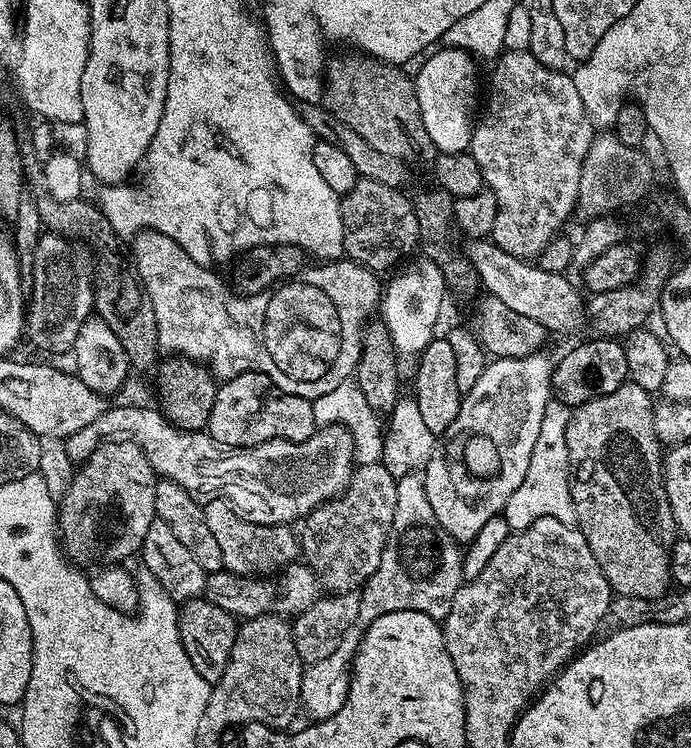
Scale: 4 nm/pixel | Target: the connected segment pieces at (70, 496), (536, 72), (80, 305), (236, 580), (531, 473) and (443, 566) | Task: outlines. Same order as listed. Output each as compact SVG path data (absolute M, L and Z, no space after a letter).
M109 438L99 444L90 458L79 465L80 473L72 480L72 485L58 500L58 539L64 555L73 562L92 560L95 556L109 556L109 561L124 562L128 555L141 551L138 542L144 542L140 534L147 534L150 522L156 519L154 490L158 479L148 456L139 444L131 438Z
M505 51L503 55L495 61L495 64L496 69L492 72L492 85L488 88L488 105L486 105L485 108L483 105L482 115L477 119L473 127L470 151L474 162L478 162L478 166L482 170L482 178L484 179L487 191L492 192L496 199L494 230L490 237L492 243L496 244L502 250L506 250L506 254L516 256L519 260L531 261L533 258L539 257L543 249L547 247L557 233L561 231L560 226L563 224L564 219L566 219L571 212L575 213L577 211L580 198L582 162L586 158L586 154L592 145L594 129L590 118L586 114L586 106L582 106L582 97L578 94L578 86L574 86L571 75L569 75L567 71L542 66L542 62L538 62L538 58L534 58L529 51Z
M55 234L41 235L38 246L34 250L32 283L26 296L26 336L44 352L71 353L74 342L78 338L78 330L82 330L82 322L86 322L88 317L93 315L92 277L94 269L87 255L89 256L89 253L83 247L77 246L68 237Z
M293 562L286 565L279 575L272 579L260 574L240 576L236 572L227 570L213 572L205 579L205 593L207 600L214 606L221 607L230 615L244 620L269 614L275 614L281 618L295 618L302 615L310 606L314 606L314 602L320 599L322 585L307 564Z
M555 398L549 400L546 414L542 418L542 430L538 430L538 442L534 442L534 454L530 454L530 467L522 486L510 494L502 513L502 520L509 524L512 532L526 530L538 518L549 516L558 522L576 524L576 511L572 501L572 485L568 474L568 451L566 450L566 426L570 415L569 405Z
M423 475L399 477L396 482L394 522L388 531L388 541L382 550L382 562L378 562L378 570L374 570L368 583L359 589L358 618L350 630L342 634L338 650L307 665L300 673L298 704L303 711L305 708L312 715L313 721L325 720L342 710L348 697L352 660L365 630L372 625L374 618L382 618L382 614L390 614L394 610L418 610L441 622L448 617L454 594L458 594L461 584L466 580L464 556L460 548L461 545L443 528L438 518L434 518L434 510L430 510L430 502L426 498Z

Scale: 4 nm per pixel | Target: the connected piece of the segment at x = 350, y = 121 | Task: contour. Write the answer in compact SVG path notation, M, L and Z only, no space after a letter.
M348 50L345 56L336 56L327 61L324 73L324 95L322 103L324 107L334 114L354 134L362 134L374 150L379 150L382 154L390 154L390 158L403 160L405 165L428 164L435 161L438 153L434 142L430 142L430 134L426 134L426 126L422 123L422 110L418 106L418 94L411 75L404 73L403 67L387 64L385 60L379 60L373 56L365 56L362 52Z

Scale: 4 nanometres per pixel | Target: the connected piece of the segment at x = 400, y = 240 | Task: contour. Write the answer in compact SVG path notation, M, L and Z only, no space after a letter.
M357 179L354 190L346 193L340 202L344 227L343 255L355 264L384 274L387 268L395 269L405 258L417 251L420 227L413 201L404 197L399 188L382 186L382 182Z

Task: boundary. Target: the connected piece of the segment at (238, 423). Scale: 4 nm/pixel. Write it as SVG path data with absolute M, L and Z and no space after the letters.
M243 372L217 387L214 410L210 410L209 436L231 448L253 448L271 440L302 442L318 431L312 401L286 394L270 377L261 372Z

